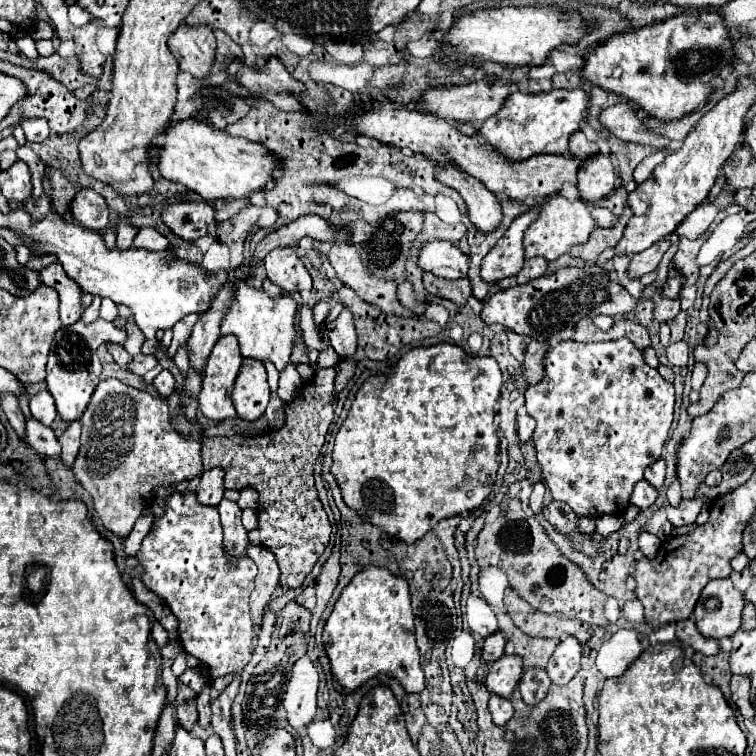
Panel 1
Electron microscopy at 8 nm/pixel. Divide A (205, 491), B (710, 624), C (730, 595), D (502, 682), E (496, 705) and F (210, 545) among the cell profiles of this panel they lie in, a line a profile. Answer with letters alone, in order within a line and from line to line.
A
B C
D
E
F

